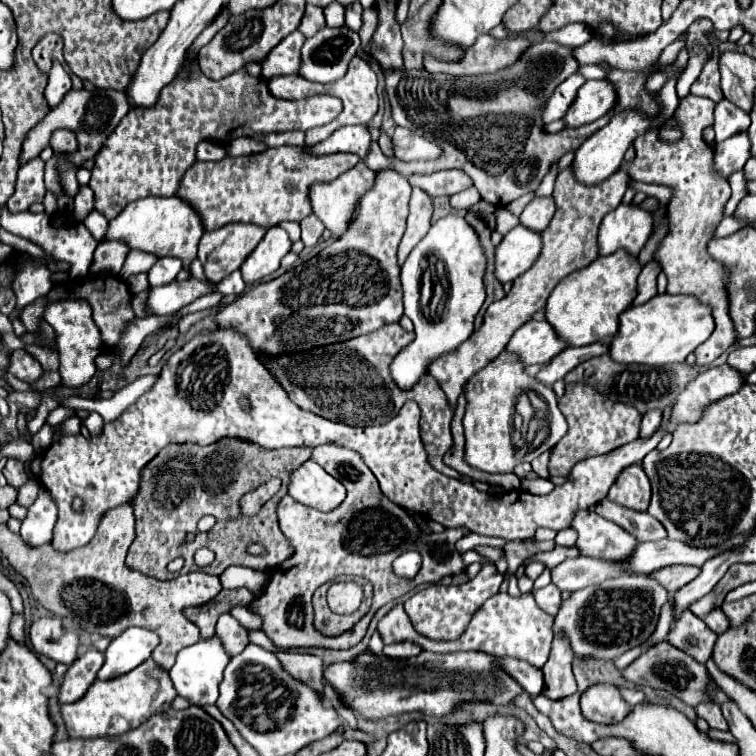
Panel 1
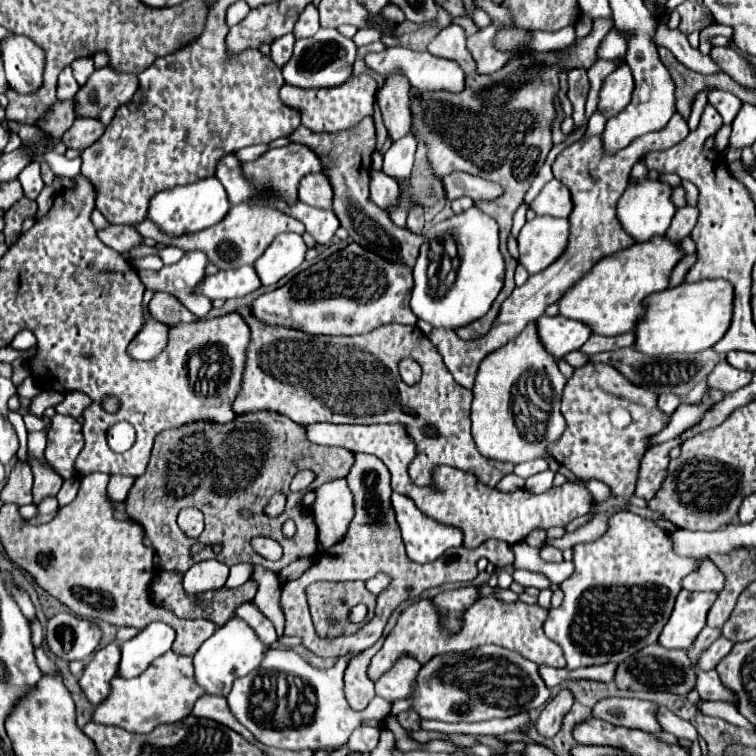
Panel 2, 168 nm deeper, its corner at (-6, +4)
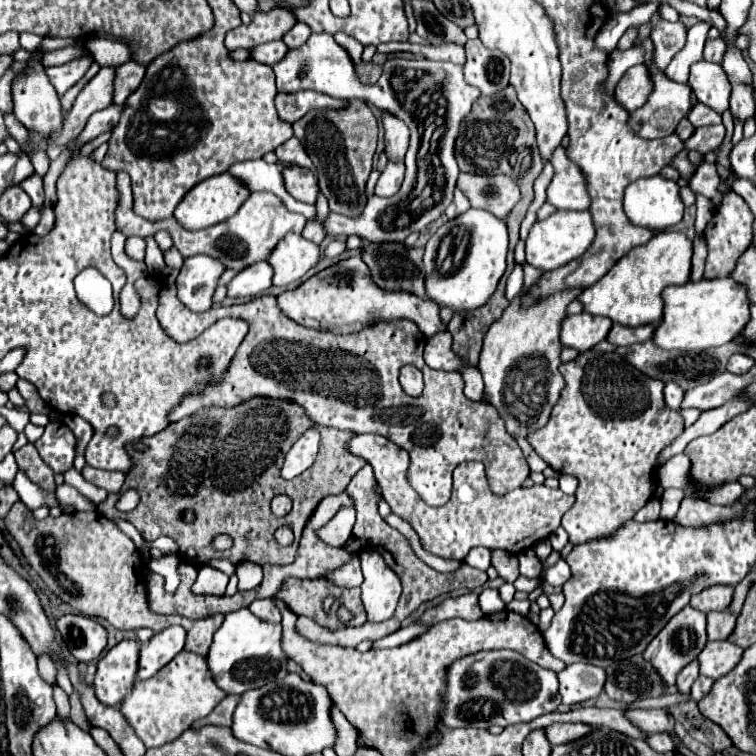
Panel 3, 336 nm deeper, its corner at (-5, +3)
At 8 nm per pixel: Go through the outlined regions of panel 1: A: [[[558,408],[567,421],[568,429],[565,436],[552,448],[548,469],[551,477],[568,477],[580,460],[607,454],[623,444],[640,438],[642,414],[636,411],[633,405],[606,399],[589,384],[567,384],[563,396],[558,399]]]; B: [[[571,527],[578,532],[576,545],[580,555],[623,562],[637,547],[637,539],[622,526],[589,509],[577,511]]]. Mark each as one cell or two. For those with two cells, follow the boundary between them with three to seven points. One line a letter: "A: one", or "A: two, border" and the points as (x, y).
A: one
B: one

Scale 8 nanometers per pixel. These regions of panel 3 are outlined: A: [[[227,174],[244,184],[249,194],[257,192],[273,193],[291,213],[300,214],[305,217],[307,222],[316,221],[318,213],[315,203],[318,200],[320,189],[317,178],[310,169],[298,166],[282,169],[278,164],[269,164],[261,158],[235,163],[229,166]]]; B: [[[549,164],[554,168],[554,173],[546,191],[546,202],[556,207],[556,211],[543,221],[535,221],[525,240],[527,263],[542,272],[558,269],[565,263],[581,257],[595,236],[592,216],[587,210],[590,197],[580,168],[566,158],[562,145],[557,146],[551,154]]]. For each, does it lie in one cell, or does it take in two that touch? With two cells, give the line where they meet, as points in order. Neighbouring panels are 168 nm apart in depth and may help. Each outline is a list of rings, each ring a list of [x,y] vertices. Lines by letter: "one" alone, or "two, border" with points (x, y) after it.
A: two, border (282, 169), (283, 184), (287, 192), (297, 200), (314, 205)
B: two, border (556, 210), (572, 211), (587, 210)

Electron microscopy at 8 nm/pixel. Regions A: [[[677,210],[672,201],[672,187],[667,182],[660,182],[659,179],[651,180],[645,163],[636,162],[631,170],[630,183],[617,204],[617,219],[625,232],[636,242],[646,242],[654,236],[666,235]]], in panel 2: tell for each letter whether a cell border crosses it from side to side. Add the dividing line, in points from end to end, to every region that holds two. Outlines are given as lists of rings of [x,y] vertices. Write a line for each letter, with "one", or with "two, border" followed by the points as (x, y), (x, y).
A: one

